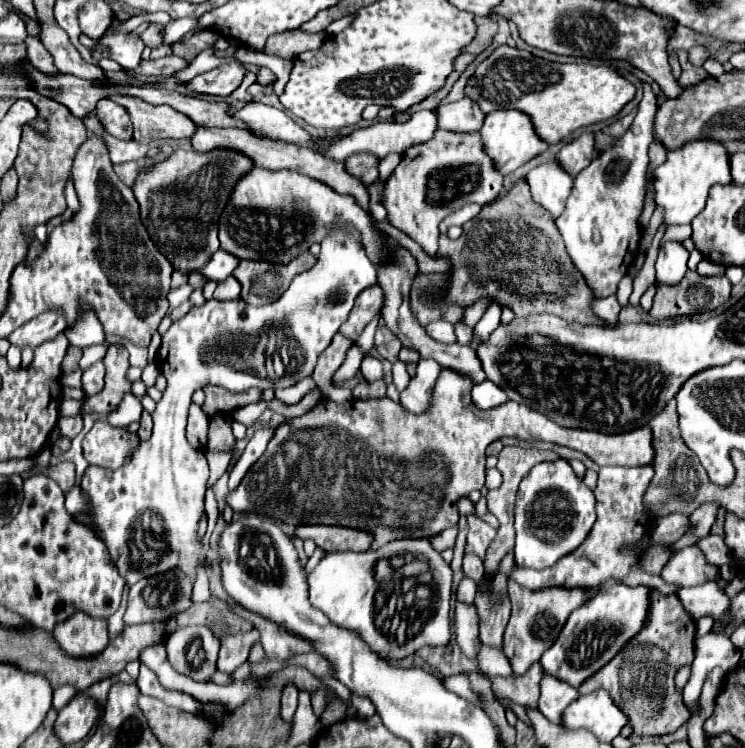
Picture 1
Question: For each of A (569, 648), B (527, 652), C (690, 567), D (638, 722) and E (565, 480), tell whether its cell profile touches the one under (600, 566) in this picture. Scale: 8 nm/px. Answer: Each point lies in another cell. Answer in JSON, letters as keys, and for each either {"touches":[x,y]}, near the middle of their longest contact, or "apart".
{"A":{"touches":[636,585]},"B":{"touches":[549,587]},"C":{"touches":[669,583]},"D":{"touches":[661,592]},"E":{"touches":[570,551]}}

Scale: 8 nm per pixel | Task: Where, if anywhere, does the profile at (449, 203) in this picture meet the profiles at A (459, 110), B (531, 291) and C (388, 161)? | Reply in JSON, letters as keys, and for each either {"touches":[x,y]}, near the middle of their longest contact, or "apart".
{"A":{"touches":[456,131]},"B":{"touches":[438,245]},"C":{"touches":[394,169]}}

